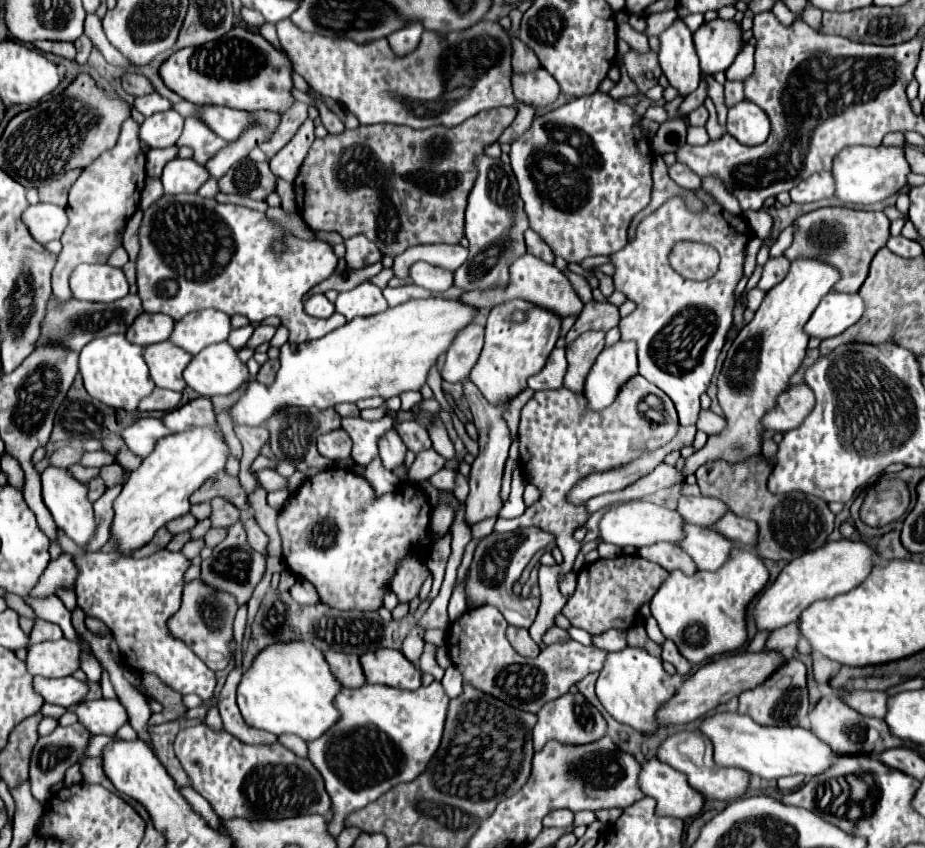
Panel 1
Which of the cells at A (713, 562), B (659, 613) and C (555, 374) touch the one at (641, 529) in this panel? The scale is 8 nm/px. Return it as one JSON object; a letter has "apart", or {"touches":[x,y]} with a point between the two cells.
{"A":{"touches":[681,533]},"B":"apart","C":"apart"}

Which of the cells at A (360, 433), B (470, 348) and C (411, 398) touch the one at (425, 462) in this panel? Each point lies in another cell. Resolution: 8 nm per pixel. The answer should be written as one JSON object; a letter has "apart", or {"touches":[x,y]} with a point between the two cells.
{"A":"apart","B":"apart","C":"apart"}

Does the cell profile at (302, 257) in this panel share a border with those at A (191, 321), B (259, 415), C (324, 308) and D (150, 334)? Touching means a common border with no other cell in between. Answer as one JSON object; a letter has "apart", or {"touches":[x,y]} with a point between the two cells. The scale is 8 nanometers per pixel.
{"A":{"touches":[204,309]},"B":{"touches":[317,338]},"C":{"touches":[315,316]},"D":{"touches":[161,313]}}

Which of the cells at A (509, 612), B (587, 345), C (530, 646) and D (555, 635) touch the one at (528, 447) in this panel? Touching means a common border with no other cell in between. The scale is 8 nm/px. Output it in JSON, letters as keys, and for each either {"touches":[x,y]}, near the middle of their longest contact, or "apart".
{"A":{"touches":[528,526]},"B":{"touches":[570,391]},"C":{"touches":[532,637]},"D":{"touches":[546,631]}}

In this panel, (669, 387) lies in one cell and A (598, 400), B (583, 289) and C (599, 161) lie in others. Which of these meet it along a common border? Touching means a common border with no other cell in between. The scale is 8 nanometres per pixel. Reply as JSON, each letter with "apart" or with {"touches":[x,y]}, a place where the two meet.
{"A":{"touches":[636,352]},"B":"apart","C":{"touches":[619,249]}}

